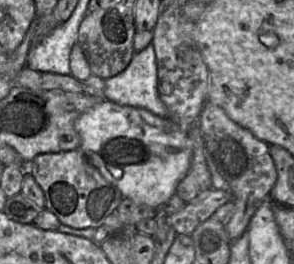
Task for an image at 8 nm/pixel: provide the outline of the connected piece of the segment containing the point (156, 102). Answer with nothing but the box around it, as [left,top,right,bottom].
[105,43,169,117]

